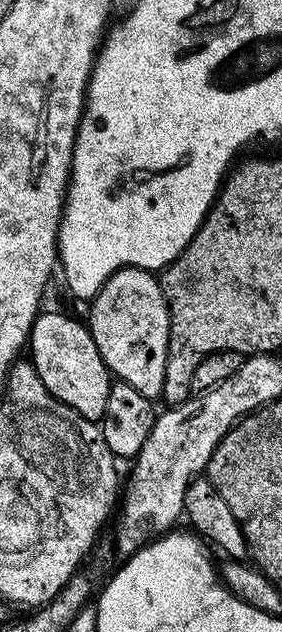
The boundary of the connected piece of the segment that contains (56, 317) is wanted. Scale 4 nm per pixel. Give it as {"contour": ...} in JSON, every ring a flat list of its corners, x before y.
{"contour":[[46,311,36,315,29,340,29,361,35,366,37,377,41,377,45,389,57,401,69,405,69,409,77,409,81,417,102,420,113,376,105,361,101,361,101,353,97,353,88,324,78,323,73,316,59,311]]}

